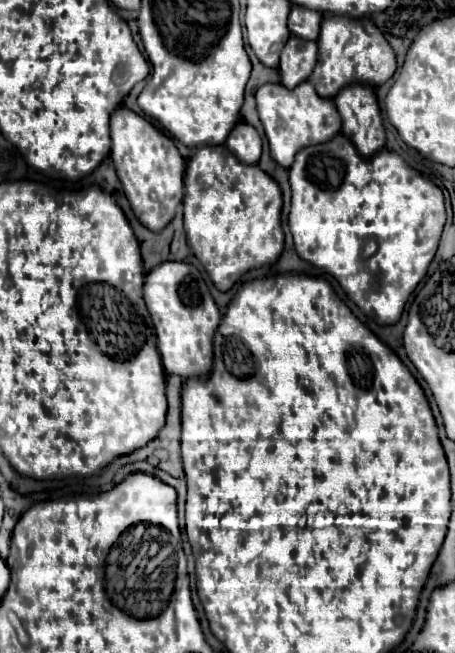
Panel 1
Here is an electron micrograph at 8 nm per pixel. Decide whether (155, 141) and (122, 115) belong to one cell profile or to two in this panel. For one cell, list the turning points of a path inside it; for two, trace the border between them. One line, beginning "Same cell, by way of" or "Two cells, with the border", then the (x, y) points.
Same cell, by way of (155, 140)

